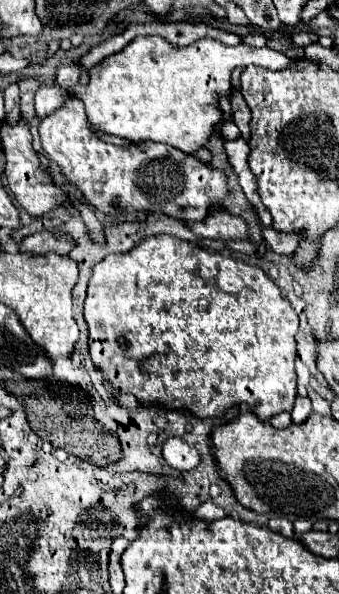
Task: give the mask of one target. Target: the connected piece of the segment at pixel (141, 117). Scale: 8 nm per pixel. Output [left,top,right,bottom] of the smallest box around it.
[70,35,294,153]

